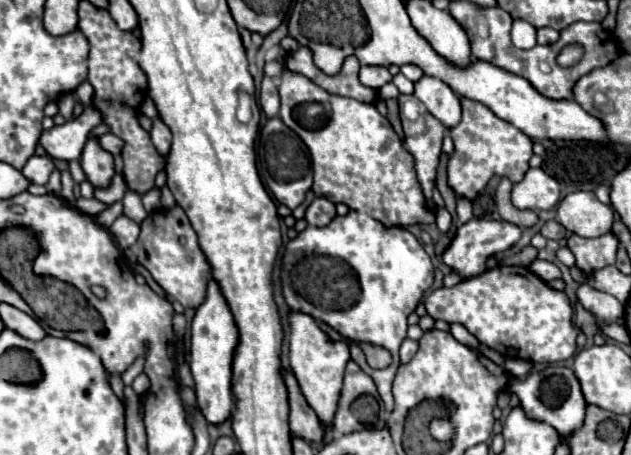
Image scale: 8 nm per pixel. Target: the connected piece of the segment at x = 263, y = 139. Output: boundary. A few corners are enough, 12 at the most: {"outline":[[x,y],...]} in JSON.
{"outline":[[280,118],[260,130],[260,176],[290,210],[312,186],[308,148]]}

